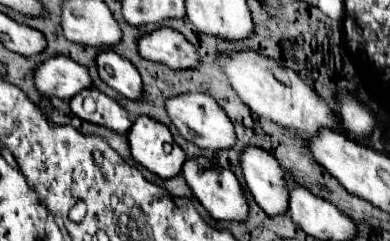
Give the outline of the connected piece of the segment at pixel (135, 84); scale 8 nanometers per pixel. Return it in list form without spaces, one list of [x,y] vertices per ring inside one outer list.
[[[102,51],[102,53],[98,53],[96,63],[98,63],[100,77],[112,89],[116,89],[126,99],[142,101],[142,97],[144,97],[142,77],[128,59],[116,55],[114,51]]]

